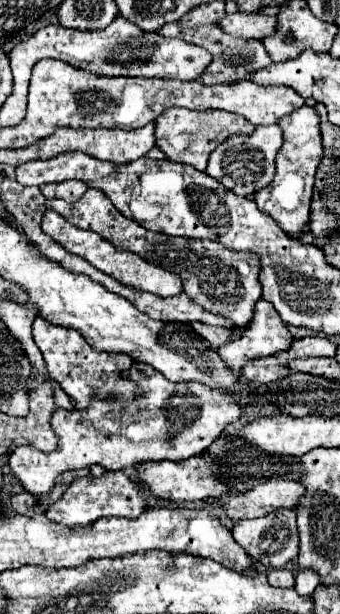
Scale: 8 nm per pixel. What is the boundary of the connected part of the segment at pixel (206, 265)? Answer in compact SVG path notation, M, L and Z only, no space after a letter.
M88 188L86 194L72 204L60 198L48 198L46 208L62 214L76 228L100 234L116 248L134 252L148 262L154 262L170 272L176 272L184 284L184 292L188 294L188 298L200 304L204 310L232 320L238 328L250 324L254 316L254 306L262 294L262 288L258 286L258 258L250 258L250 254L234 254L232 250L226 250L220 242L180 238L146 230L138 222L124 218L114 208L110 198L96 188Z

